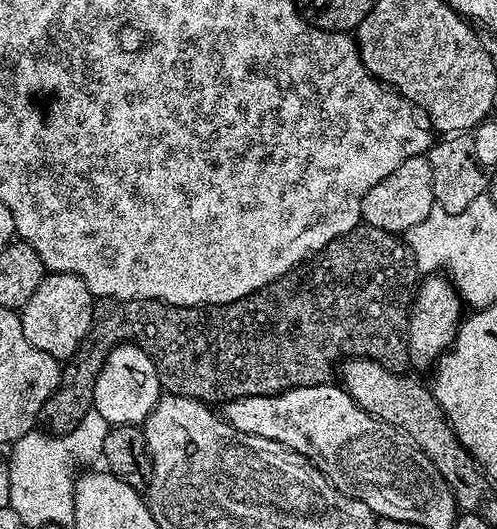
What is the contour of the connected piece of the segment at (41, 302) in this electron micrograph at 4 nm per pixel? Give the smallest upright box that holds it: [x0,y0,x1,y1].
[20,271,95,361]

